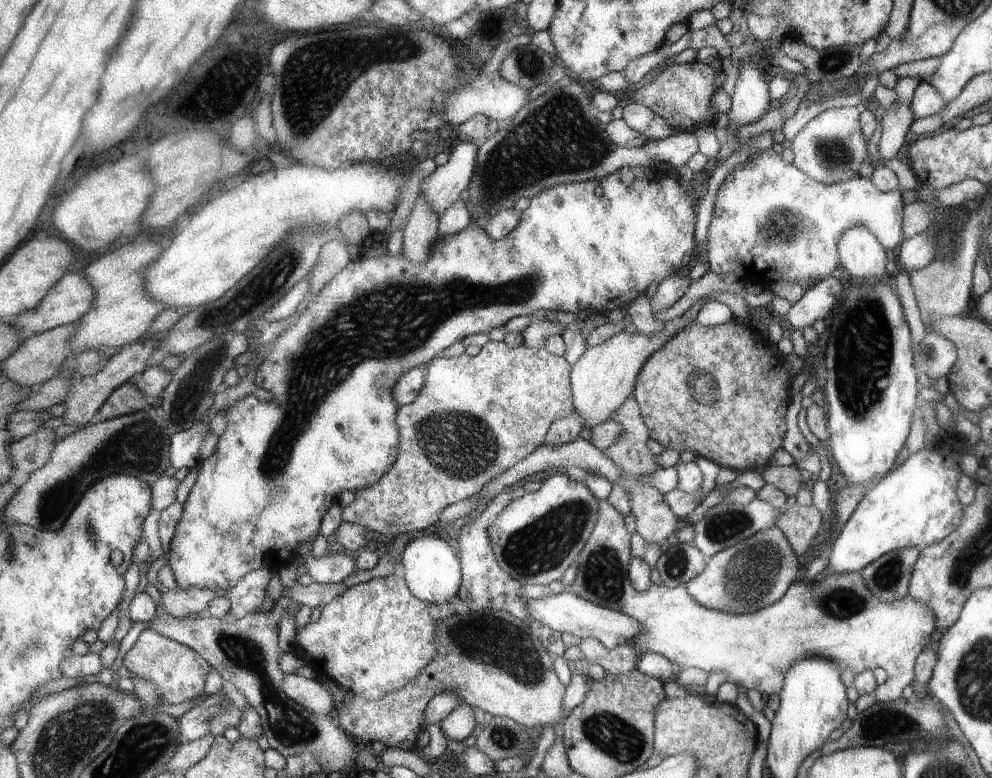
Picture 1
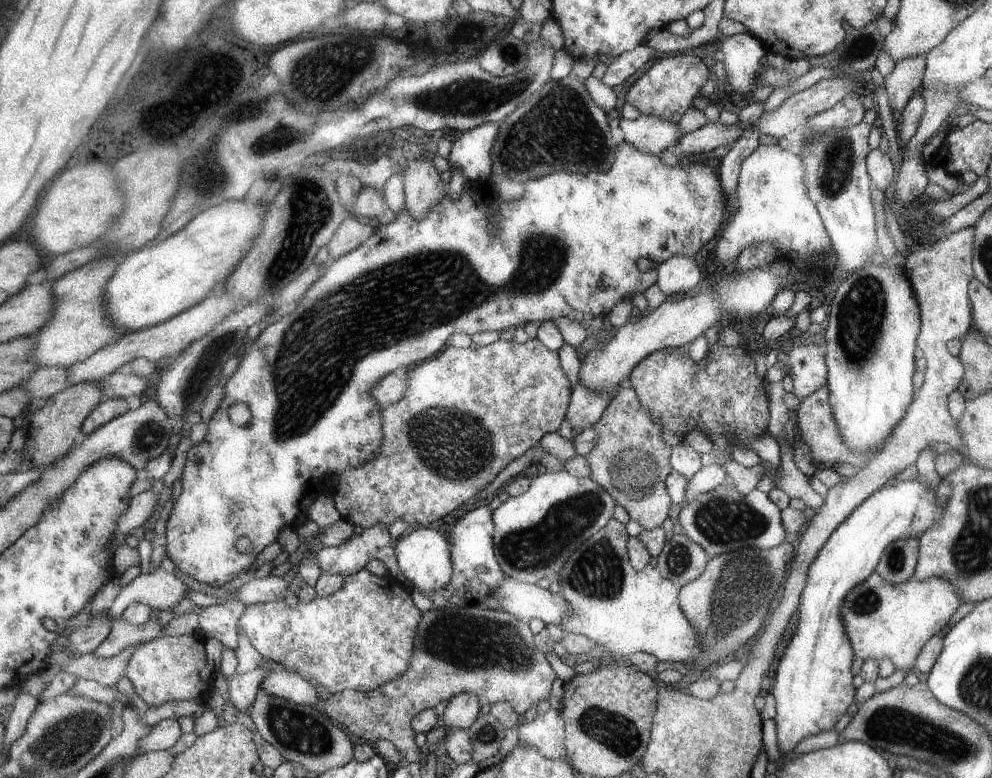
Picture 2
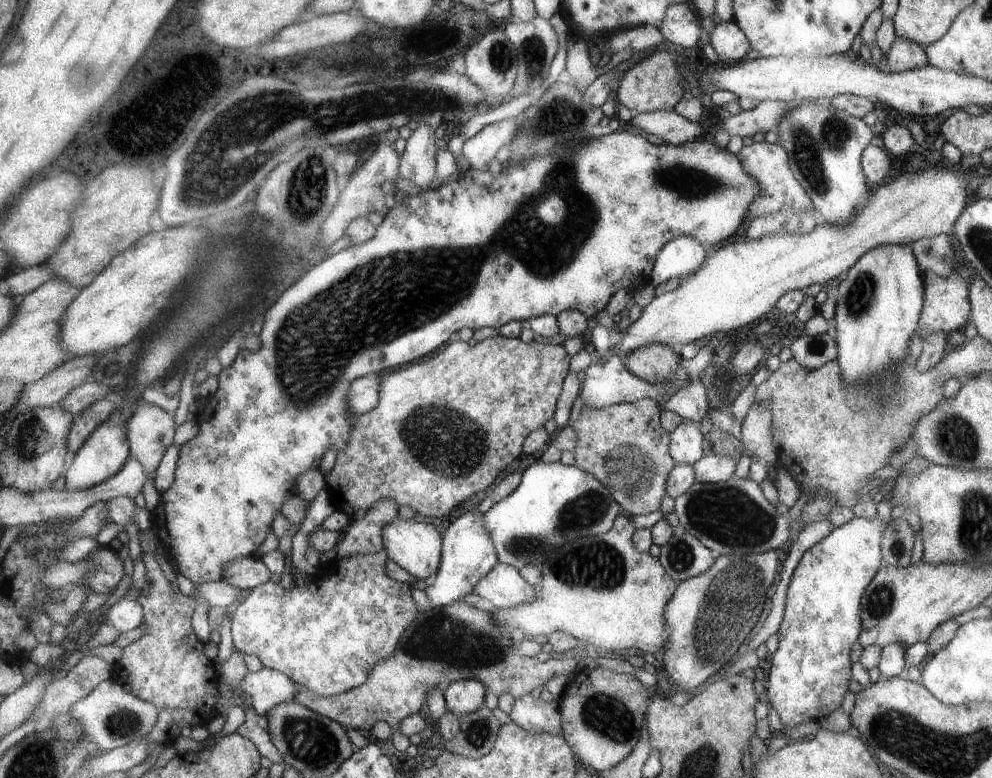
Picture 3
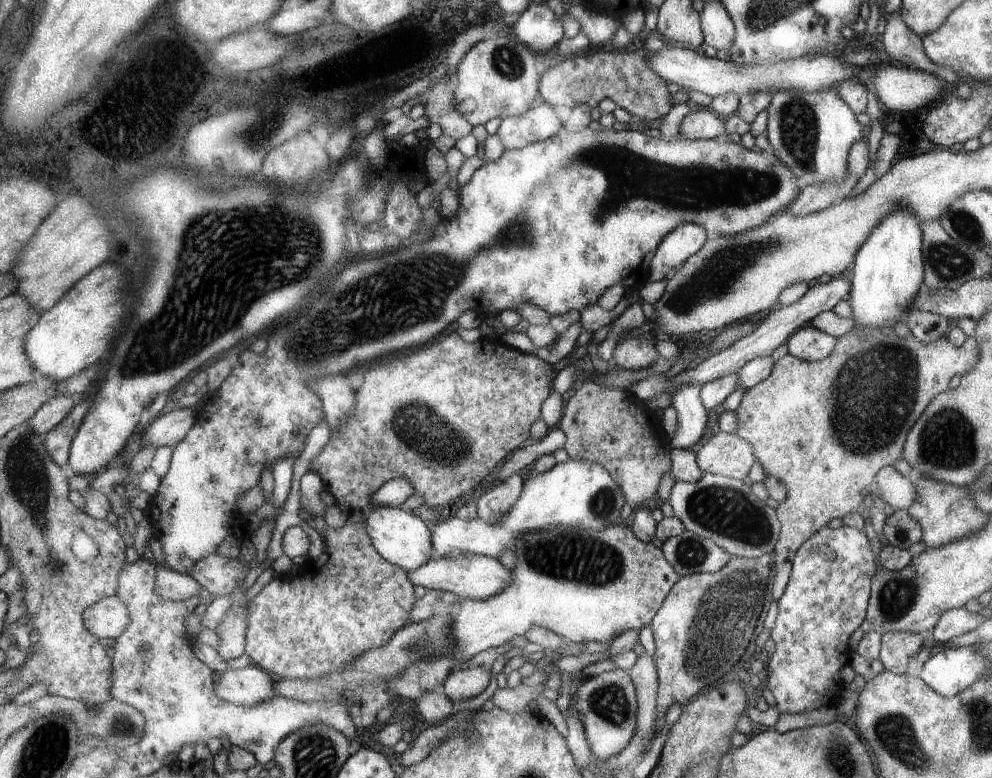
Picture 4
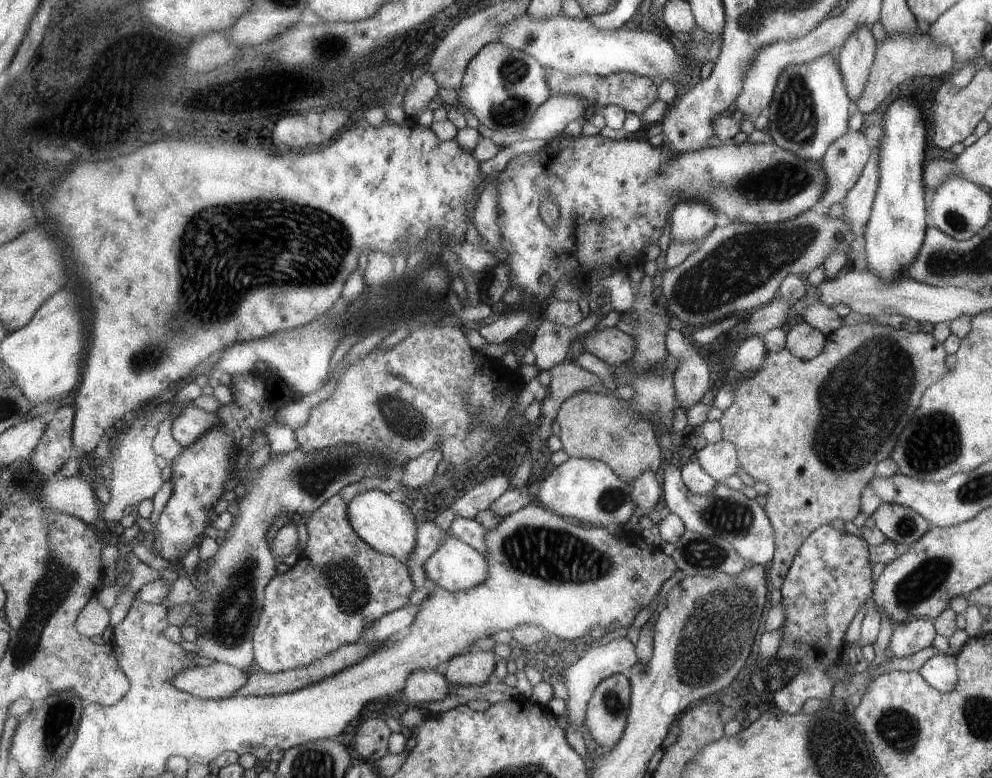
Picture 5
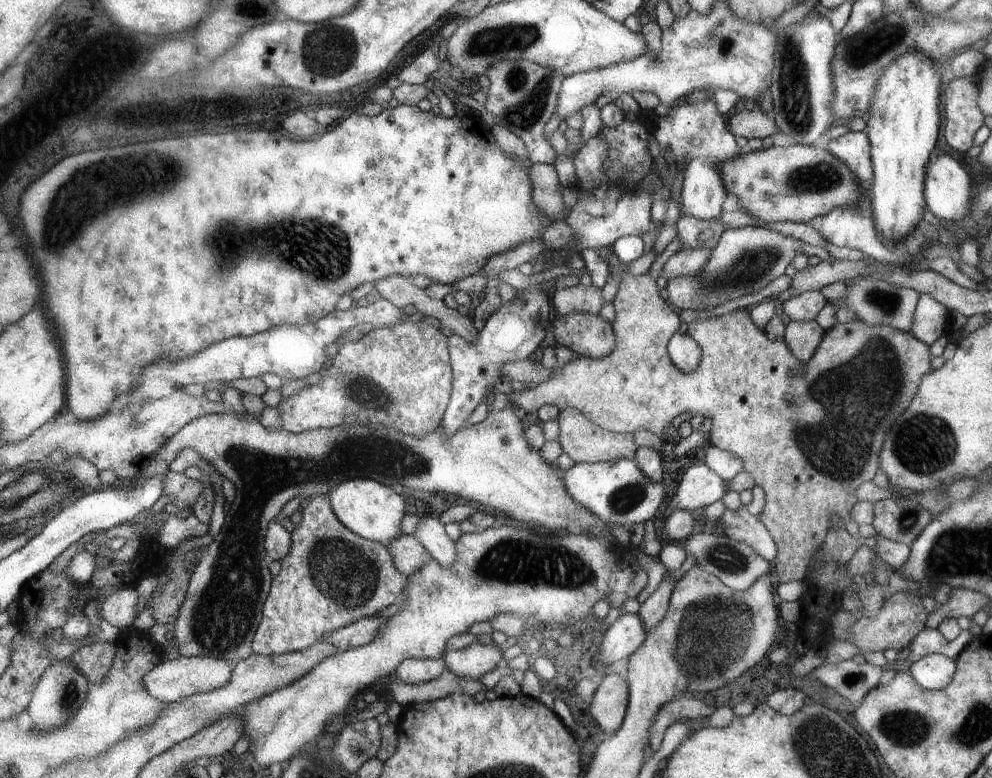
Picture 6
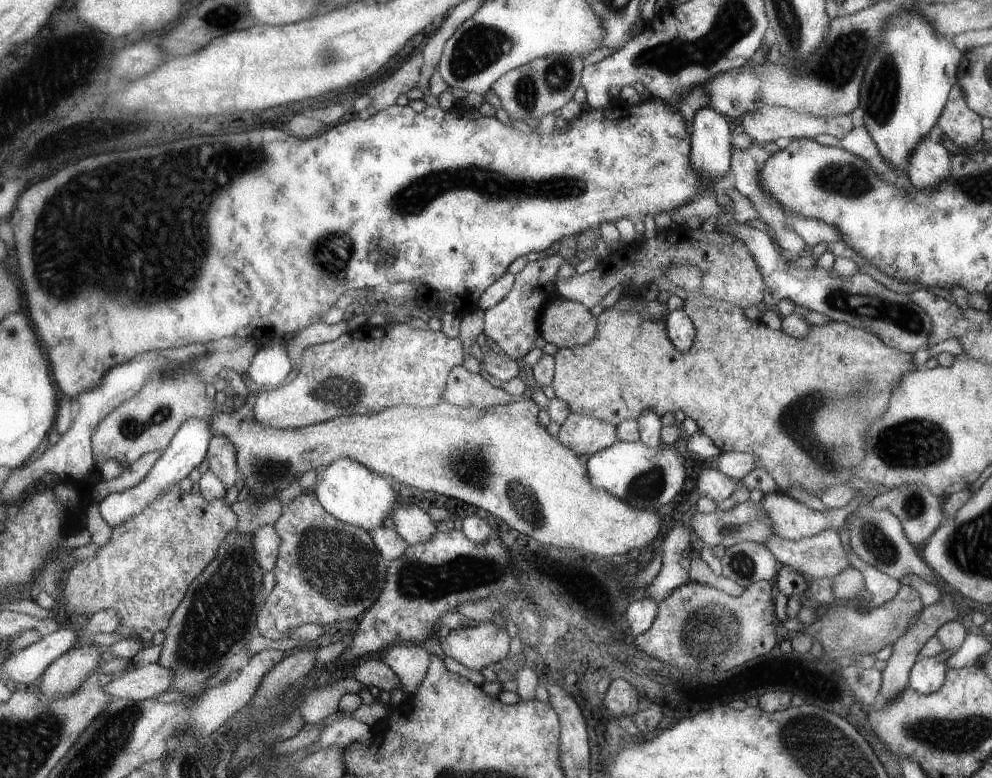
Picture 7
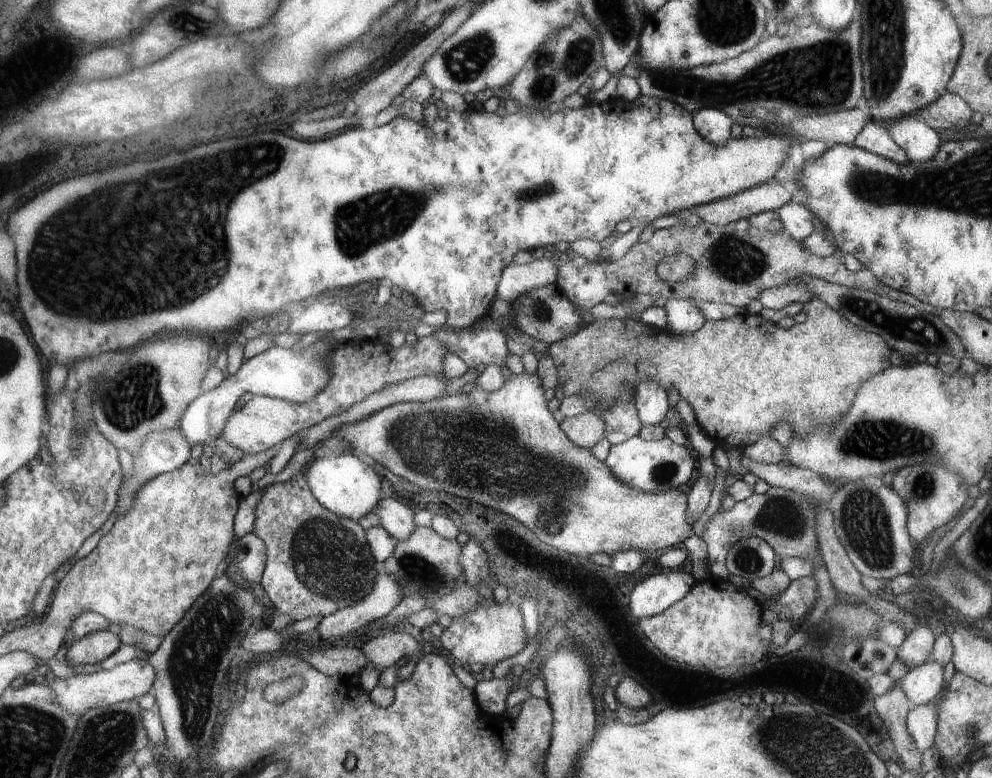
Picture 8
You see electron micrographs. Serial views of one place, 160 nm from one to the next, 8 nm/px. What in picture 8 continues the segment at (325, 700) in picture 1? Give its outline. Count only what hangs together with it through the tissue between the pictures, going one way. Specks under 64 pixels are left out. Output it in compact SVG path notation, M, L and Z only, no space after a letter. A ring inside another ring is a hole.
M138 659L119 664L113 669L103 669L93 674L74 674L69 678L56 678L49 683L49 690L57 696L57 702L67 710L69 714L83 715L87 710L112 706L122 701L134 700L139 696L153 693L157 674L149 659Z

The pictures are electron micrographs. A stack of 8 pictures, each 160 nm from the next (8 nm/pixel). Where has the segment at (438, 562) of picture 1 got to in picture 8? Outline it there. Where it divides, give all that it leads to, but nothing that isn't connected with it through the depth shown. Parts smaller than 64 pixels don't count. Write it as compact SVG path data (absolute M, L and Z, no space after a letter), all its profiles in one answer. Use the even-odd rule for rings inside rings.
M325 452L323 458L314 457L306 467L305 476L315 498L334 514L346 518L361 520L369 512L373 513L379 502L383 501L383 484L375 468L365 464L350 452L341 454Z

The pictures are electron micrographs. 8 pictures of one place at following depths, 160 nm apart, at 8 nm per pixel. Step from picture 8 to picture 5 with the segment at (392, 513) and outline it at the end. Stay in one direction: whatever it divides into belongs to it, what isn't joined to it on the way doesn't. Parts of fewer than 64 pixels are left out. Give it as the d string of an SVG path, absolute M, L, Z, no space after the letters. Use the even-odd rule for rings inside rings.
M451 536L444 541L435 554L430 556L429 561L425 561L424 569L430 585L437 584L448 591L460 591L473 588L485 581L490 571L490 564L485 554L461 539Z

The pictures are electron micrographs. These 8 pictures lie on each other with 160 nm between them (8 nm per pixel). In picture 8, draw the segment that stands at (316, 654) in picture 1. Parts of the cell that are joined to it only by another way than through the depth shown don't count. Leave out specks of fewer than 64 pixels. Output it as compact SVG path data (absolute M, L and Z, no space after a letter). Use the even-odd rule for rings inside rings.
M306 476L269 486L257 506L254 534L266 543L268 564L261 586L266 591L275 611L287 614L295 621L312 616L327 616L354 606L366 598L375 586L379 570L375 570L375 556L368 542L367 532L357 520L334 514L311 492Z

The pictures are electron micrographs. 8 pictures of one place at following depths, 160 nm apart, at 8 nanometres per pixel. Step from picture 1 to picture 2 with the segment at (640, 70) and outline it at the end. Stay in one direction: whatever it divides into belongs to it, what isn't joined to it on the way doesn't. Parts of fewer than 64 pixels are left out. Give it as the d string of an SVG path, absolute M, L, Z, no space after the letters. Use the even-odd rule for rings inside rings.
M645 43L639 44L634 49L621 53L617 58L610 60L600 81L608 87L617 86L627 80L631 74L635 74L637 68L641 68L647 60L657 59L659 55L645 46Z

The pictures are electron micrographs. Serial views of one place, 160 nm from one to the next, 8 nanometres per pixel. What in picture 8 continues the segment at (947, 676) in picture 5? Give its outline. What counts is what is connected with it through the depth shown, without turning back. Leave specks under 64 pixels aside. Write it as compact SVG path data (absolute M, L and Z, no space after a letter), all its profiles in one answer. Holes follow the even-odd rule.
M930 660L911 668L900 681L899 686L904 696L907 696L915 707L933 701L944 685L941 666Z

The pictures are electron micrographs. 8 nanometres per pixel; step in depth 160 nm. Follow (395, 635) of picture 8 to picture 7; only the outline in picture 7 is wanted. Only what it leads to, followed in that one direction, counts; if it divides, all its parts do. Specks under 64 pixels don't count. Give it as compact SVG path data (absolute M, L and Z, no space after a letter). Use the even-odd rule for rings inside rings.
M415 643L395 644L379 655L401 677L403 690L415 694L427 676L433 656Z

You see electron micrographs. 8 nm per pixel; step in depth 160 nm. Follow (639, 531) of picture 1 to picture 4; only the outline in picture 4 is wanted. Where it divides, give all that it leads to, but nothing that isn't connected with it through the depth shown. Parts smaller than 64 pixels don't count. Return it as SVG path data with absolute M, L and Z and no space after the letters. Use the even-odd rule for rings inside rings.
M588 381L575 388L566 400L559 426L566 432L565 450L574 459L599 463L616 482L631 506L655 494L661 476L669 470L669 440L651 408L639 406L642 400L629 390L608 389Z

